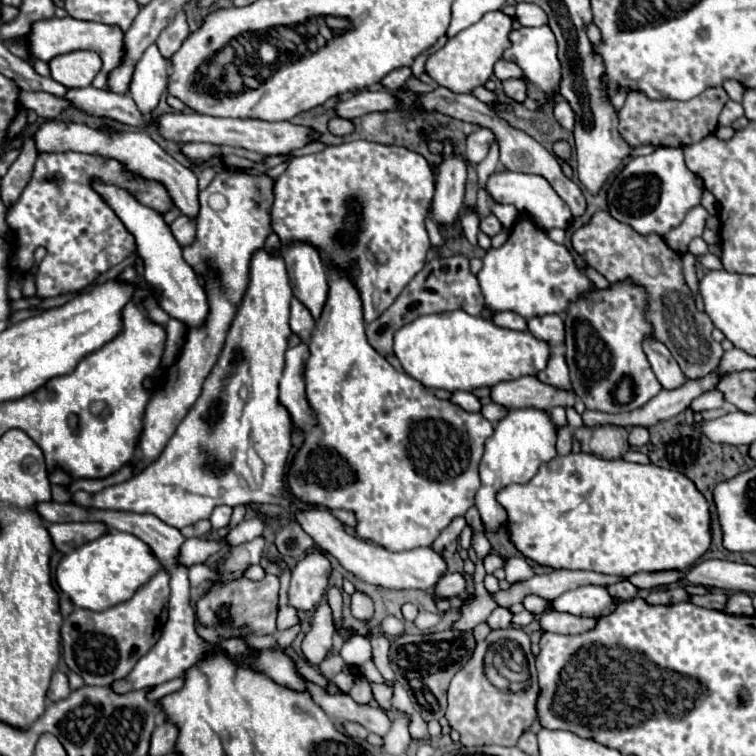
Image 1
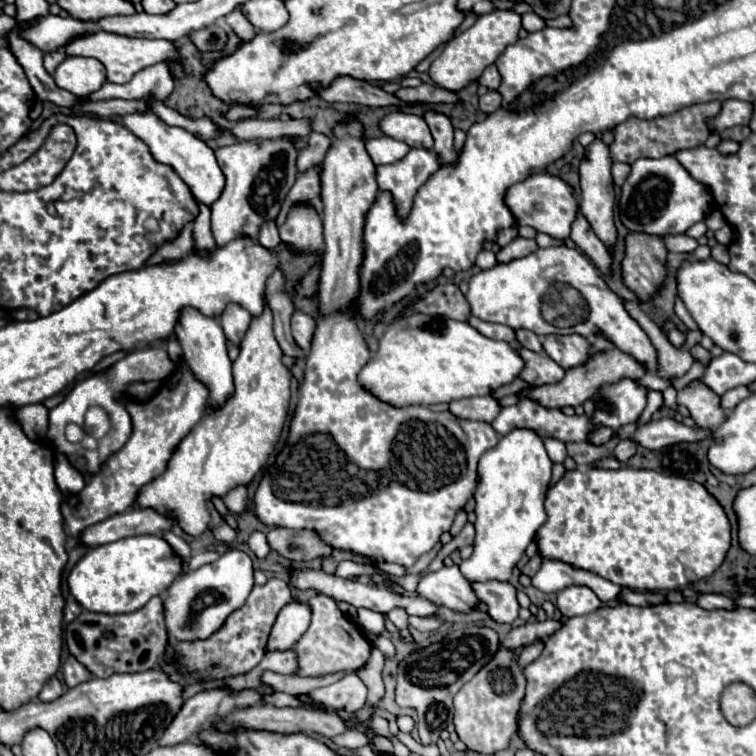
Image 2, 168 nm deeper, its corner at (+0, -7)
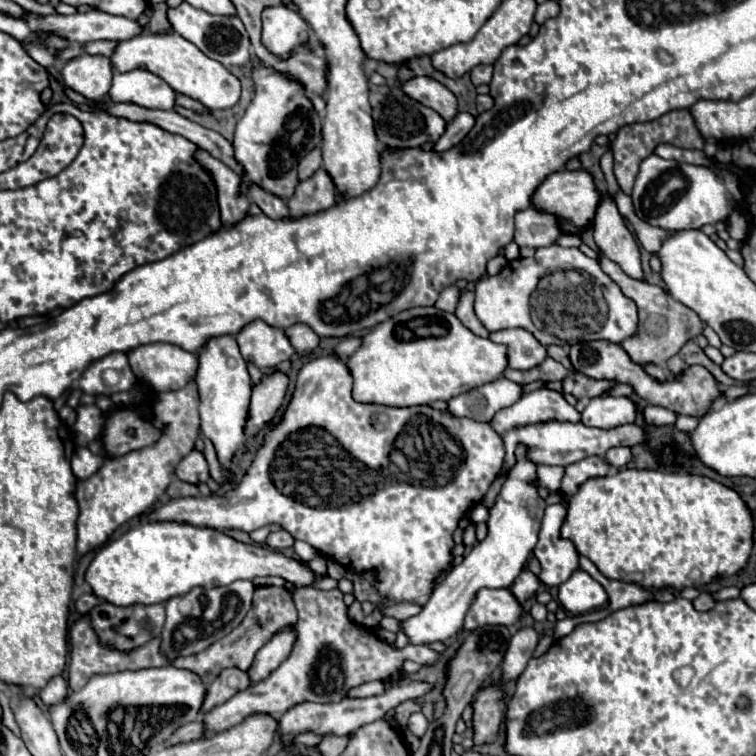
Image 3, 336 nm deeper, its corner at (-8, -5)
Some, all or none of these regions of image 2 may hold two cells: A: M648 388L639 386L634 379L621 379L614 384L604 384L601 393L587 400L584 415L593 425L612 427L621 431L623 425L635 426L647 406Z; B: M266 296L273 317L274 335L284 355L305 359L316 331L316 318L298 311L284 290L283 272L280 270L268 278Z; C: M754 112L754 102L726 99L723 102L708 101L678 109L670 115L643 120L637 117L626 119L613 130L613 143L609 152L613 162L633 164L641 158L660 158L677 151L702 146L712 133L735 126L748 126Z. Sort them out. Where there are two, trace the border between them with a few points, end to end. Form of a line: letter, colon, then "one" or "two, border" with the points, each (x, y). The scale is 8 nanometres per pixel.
A: one
B: two, border (297, 309), (290, 317), (289, 327), (292, 338), (304, 353)
C: two, border (721, 102), (718, 113), (706, 121), (706, 125), (711, 133)

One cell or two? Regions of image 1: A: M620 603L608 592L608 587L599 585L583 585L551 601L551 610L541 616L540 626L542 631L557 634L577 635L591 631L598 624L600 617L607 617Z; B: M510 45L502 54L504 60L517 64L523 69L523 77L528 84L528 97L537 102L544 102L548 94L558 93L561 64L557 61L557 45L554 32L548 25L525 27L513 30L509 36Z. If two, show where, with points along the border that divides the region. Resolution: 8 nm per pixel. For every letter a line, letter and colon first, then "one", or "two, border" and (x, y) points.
A: two, border (551, 609), (572, 615), (595, 617), (597, 619)
B: one

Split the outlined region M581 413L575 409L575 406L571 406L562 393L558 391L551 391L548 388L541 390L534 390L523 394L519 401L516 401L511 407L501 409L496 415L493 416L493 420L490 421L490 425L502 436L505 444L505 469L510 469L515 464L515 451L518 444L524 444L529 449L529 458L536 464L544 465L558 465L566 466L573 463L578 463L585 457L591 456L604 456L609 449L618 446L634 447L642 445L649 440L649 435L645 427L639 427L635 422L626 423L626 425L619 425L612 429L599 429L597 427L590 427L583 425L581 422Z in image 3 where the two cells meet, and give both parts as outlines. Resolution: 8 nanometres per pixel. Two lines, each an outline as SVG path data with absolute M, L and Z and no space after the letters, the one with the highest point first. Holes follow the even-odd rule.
M544 388L523 394L514 405L498 411L490 425L502 436L526 425L548 421L579 423L581 418L581 413L565 400L562 393Z
M548 421L543 424L526 425L526 427L511 429L502 435L505 444L505 469L515 464L515 451L518 444L524 444L529 449L529 458L536 464L566 466L578 463L585 457L604 456L609 449L618 446L634 447L642 445L649 440L645 427L639 427L635 422L619 425L612 429L599 429L583 425L583 422L569 423Z

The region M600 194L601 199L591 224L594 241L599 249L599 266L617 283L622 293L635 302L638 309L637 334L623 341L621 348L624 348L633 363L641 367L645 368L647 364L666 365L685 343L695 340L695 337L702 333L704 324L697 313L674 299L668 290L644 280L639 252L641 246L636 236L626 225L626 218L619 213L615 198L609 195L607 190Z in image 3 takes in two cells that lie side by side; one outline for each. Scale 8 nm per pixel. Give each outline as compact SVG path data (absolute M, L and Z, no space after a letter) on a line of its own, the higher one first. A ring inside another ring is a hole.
M603 191L592 221L593 237L605 257L615 261L629 277L644 280L640 244L619 213L615 198Z
M601 252L598 254L601 269L617 283L625 296L635 302L636 309L638 309L639 325L637 334L620 344L633 363L644 368L647 364L666 365L667 361L670 361L671 357L675 356L685 343L695 340L695 337L702 333L704 324L697 313L674 299L668 293L668 290L663 290L662 287L647 283L645 280L629 277L618 263L611 261Z

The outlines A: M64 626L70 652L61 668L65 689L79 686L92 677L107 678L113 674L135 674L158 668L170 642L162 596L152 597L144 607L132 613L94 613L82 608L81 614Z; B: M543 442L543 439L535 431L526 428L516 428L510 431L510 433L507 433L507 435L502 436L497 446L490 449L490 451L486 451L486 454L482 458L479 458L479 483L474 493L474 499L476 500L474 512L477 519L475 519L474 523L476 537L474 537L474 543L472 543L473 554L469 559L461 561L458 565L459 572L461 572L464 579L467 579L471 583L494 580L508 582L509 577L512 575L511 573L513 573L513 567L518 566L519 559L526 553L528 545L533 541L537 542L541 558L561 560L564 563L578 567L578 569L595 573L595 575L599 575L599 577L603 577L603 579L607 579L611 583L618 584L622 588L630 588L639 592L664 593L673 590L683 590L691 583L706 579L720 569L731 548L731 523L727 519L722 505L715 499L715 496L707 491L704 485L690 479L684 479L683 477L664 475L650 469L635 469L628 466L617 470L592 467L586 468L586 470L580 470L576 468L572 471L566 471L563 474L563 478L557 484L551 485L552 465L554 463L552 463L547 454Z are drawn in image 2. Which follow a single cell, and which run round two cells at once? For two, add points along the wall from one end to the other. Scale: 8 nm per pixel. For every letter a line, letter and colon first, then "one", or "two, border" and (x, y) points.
A: two, border (70, 655), (72, 654), (93, 676)
B: two, border (551, 485), (547, 489), (543, 502), (546, 518), (536, 531), (534, 540)

